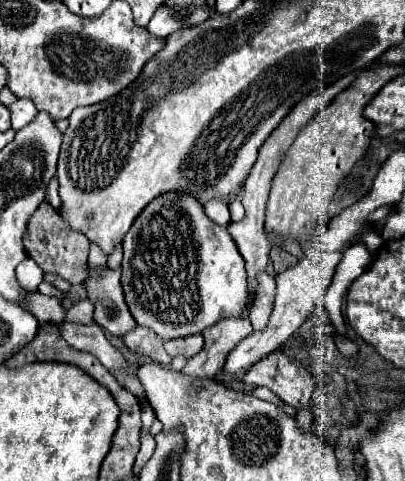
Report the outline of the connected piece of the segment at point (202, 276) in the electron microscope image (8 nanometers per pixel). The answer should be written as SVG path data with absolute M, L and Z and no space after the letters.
M182 192L170 196L158 196L144 208L124 238L124 262L122 262L122 288L130 314L140 326L150 328L162 340L184 338L190 334L202 334L214 326L220 318L240 316L248 300L248 284L244 260L236 252L224 226L216 226L200 208L198 200Z

